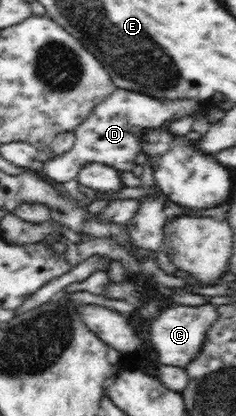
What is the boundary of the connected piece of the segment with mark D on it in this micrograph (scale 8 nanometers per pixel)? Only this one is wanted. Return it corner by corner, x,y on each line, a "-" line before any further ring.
117,87
75,128
74,146
46,161
43,172
50,182
56,184
76,179
81,166
91,162
110,165
118,171
130,172
137,165
134,159
140,154
140,134
144,134
144,130
186,117
194,113
200,103
202,101
198,100
160,101
133,90
126,90
124,87

